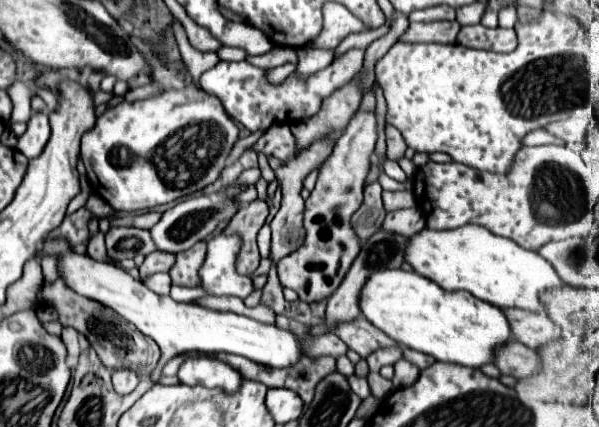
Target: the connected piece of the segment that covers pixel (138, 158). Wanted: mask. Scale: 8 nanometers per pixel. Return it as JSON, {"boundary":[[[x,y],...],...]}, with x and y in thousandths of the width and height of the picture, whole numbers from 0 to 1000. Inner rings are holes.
{"boundary":[[[322,187],[302,211],[275,211],[255,230],[202,239],[179,253],[155,304],[135,328],[135,375],[142,398],[155,403],[152,422],[159,454],[185,478],[189,492],[249,492],[265,478],[292,473],[312,454],[339,445],[346,431],[362,422],[376,393],[376,375],[399,323],[396,290],[379,272],[369,234],[339,215],[332,192]]]}

